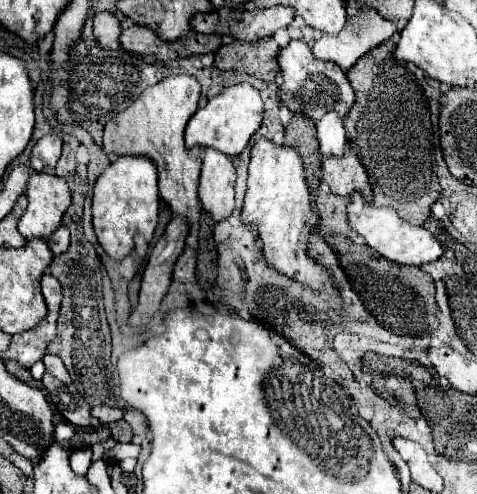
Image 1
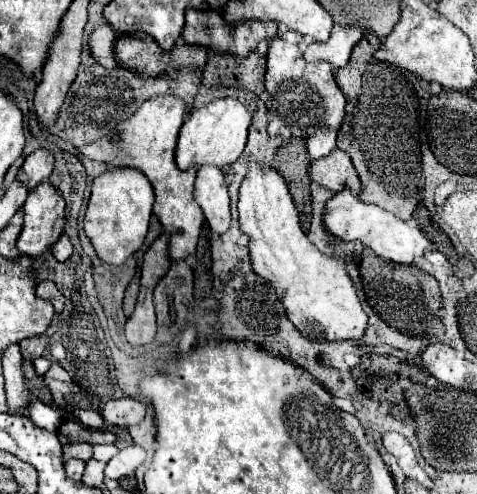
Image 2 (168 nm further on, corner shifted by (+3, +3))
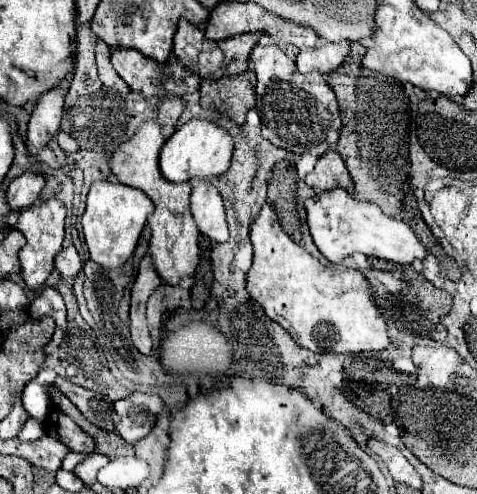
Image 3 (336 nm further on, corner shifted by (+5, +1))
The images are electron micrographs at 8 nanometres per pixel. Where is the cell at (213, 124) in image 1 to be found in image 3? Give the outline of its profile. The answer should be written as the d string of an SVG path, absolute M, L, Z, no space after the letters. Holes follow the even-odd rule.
M190 119L162 147L160 171L172 183L190 181L190 179L210 179L230 169L232 153L234 153L234 141L226 129L218 127L208 119Z

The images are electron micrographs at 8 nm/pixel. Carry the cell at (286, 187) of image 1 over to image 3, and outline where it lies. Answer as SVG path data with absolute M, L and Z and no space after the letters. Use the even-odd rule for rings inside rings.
M266 201L260 213L254 217L250 227L250 241L254 247L254 263L246 275L246 289L256 299L266 315L280 323L298 345L314 351L314 353L358 353L358 351L380 351L390 345L384 317L370 297L370 285L366 277L352 269L336 269L322 265L316 257L312 257L304 247L296 245L290 235L282 229L274 207Z

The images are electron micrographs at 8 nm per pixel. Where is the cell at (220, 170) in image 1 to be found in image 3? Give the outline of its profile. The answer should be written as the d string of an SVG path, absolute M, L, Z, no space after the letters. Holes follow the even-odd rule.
M198 181L190 195L190 207L198 229L210 239L224 243L228 241L228 223L222 195L210 181Z

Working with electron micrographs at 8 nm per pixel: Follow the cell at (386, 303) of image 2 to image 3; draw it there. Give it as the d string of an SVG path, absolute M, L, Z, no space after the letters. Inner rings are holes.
M376 259L376 265L372 265L372 261L368 261L368 265L372 269L380 269L380 271L400 271L404 275L406 281L406 289L396 293L396 299L390 303L390 307L386 307L384 319L388 325L388 335L392 341L392 349L404 349L404 337L406 335L418 335L418 337L428 337L436 343L444 343L446 339L446 327L442 325L442 317L448 315L450 307L452 307L452 297L442 291L436 289L430 281L426 281L420 273L416 273L410 265L396 265L396 263L384 263Z

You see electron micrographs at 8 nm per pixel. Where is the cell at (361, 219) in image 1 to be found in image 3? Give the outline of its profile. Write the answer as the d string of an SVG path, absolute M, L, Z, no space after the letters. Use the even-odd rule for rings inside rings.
M344 189L324 191L308 199L306 213L316 247L332 263L340 263L352 253L364 253L366 257L378 257L400 265L410 265L412 261L426 257L426 247L404 221L384 215L382 209L374 203L354 201Z

